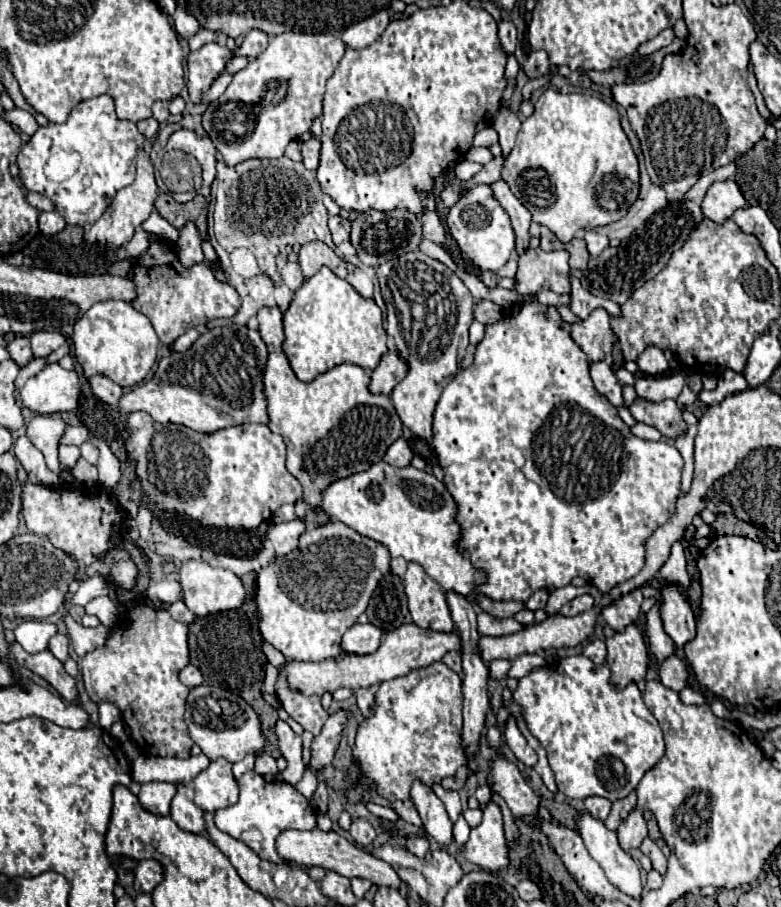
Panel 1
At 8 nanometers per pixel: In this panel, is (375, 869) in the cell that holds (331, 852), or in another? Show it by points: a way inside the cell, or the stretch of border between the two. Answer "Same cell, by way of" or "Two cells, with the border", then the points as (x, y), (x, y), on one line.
Same cell, by way of (356, 853)

